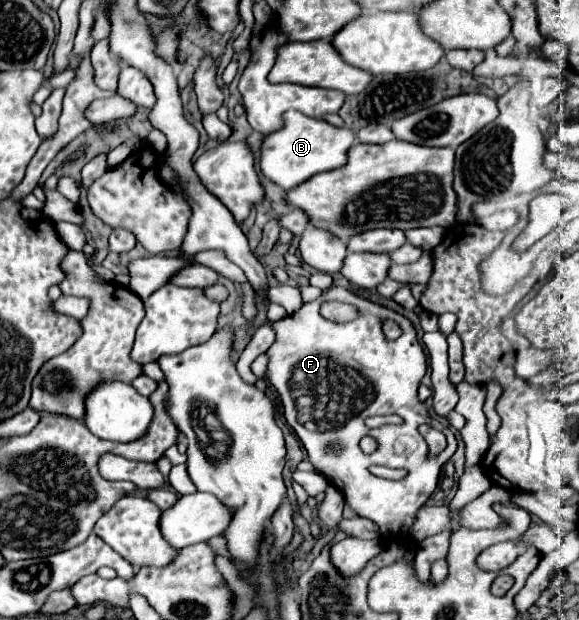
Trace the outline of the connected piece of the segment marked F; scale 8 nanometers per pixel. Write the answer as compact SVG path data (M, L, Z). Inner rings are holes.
M329 288L313 302L303 304L299 312L285 316L279 322L269 322L269 326L275 330L277 340L267 350L269 364L265 378L275 386L283 404L283 416L303 442L309 462L329 480L331 486L341 490L345 502L359 516L373 520L383 536L399 532L407 534L415 522L417 510L437 488L441 466L457 450L455 434L435 418L435 428L447 436L445 456L421 456L419 464L415 464L403 480L387 484L379 482L379 478L369 472L373 460L371 456L361 454L359 440L369 434L365 418L377 414L399 414L405 424L433 424L433 416L425 402L417 398L417 388L425 376L427 362L413 324L405 316L363 300L345 288ZM325 300L353 304L359 310L359 316L347 324L327 322L319 316L319 306ZM385 320L397 322L403 330L393 342L383 338L381 326ZM347 352L359 352L359 360ZM329 446L337 446L339 452L331 454Z

